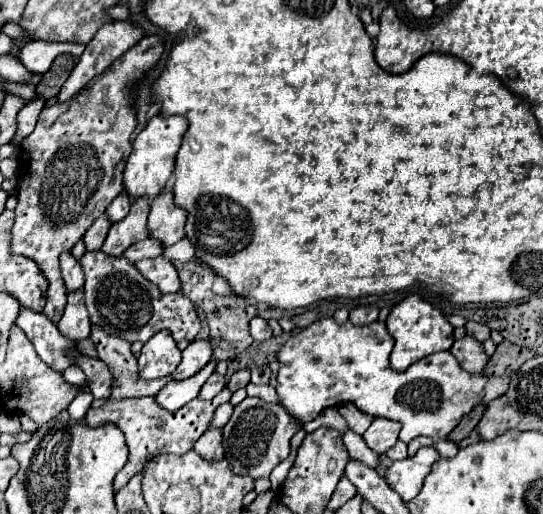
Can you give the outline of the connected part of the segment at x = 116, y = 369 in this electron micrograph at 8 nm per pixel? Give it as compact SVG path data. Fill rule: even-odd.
M93 326L91 330L91 340L95 342L99 360L103 360L109 366L109 372L113 376L109 396L111 400L155 396L171 380L171 376L159 380L141 380L137 374L137 358L133 356L131 344L127 340L113 338L97 326Z

